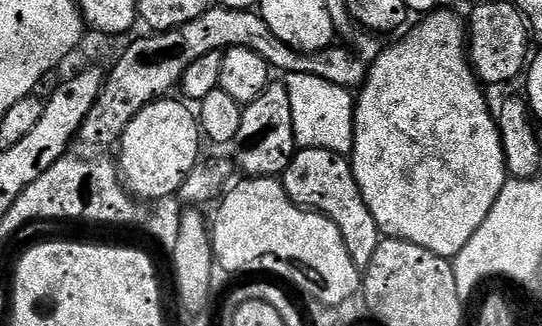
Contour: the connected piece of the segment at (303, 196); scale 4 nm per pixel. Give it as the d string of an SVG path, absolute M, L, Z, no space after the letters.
M298 148L284 171L283 184L287 195L296 205L323 214L331 219L331 223L335 223L335 227L339 227L347 255L351 255L351 263L355 263L357 269L363 271L369 266L371 258L375 256L375 247L379 247L383 240L383 234L375 223L375 215L367 211L367 203L359 191L359 183L346 154L326 149Z

